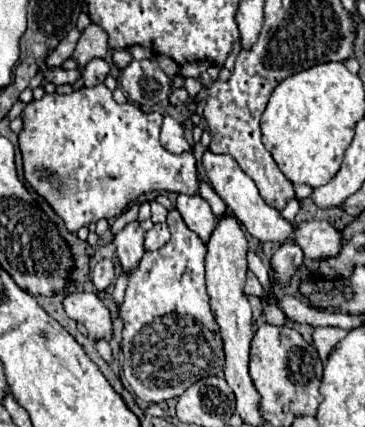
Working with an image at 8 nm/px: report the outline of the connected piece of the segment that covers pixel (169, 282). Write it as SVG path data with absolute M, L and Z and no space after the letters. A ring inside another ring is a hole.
M177 208L169 210L167 226L171 230L171 240L159 248L145 252L139 268L129 276L129 284L125 290L125 300L119 306L119 314L125 322L121 350L125 356L125 378L131 384L137 398L159 404L169 398L181 396L195 380L207 376L219 376L223 370L223 340L219 336L219 326L213 320L209 310L209 296L205 290L205 244L191 232Z

